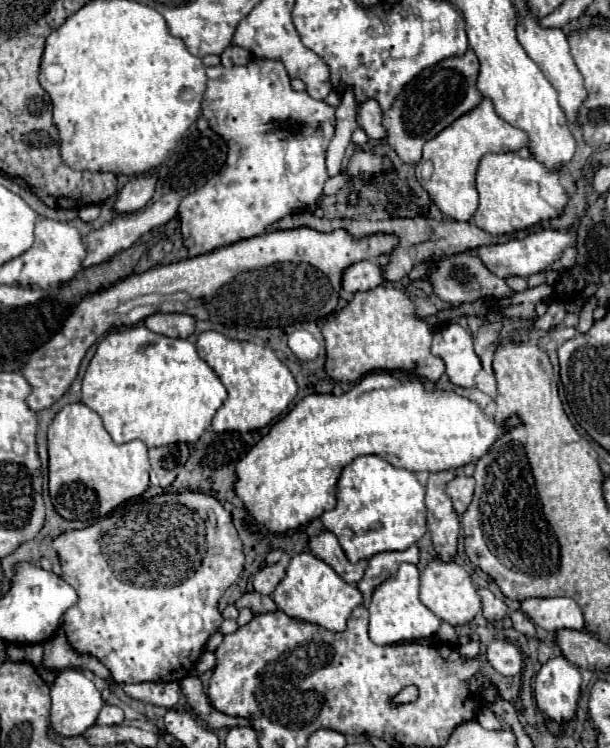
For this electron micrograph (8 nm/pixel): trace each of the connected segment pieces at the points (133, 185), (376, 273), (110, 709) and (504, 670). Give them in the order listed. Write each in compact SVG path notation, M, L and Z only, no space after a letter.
M142 174L142 176L130 178L124 184L124 188L118 192L112 208L116 212L120 212L120 214L136 212L138 208L144 208L146 202L154 194L154 186L156 186L156 178L150 176L150 174Z
M368 260L352 264L342 278L342 286L346 292L366 292L380 286L382 282L384 282L382 268Z
M104 704L100 714L98 714L98 720L96 724L122 724L122 710L118 706L110 706L110 704Z
M494 640L486 648L486 660L504 676L518 676L524 666L522 652L508 640Z

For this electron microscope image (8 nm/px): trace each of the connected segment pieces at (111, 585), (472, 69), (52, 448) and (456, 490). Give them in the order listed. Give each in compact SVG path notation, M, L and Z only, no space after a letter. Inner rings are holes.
M180 492L180 494L162 494L162 496L154 496L150 500L144 498L136 498L130 500L126 504L122 504L118 510L114 510L108 518L82 528L82 530L70 530L60 534L54 542L52 542L54 550L60 556L62 562L62 578L76 588L80 600L74 608L66 610L62 616L62 628L70 640L70 644L78 650L78 652L86 652L96 656L100 662L104 662L110 672L112 678L116 682L180 682L182 678L186 678L192 670L194 664L200 660L200 656L204 654L206 642L208 638L220 628L222 624L222 614L218 612L218 600L224 594L224 590L234 584L240 578L242 566L244 566L244 554L242 554L242 542L236 534L236 528L232 524L232 516L230 512L224 510L224 506L208 496L208 494L200 494L200 492Z
M468 50L464 56L446 58L414 76L414 80L410 80L410 84L406 84L406 88L396 96L392 108L382 112L382 124L386 128L386 138L382 142L388 144L400 160L408 164L420 162L422 146L428 140L480 104L482 94L476 88L478 68L480 64L476 54Z
M86 404L64 406L48 428L48 486L54 510L66 520L100 520L122 502L140 496L148 488L148 448L140 440L114 444L100 416Z
M456 476L454 480L450 480L450 484L446 484L446 494L450 496L454 510L458 514L464 514L472 494L474 494L474 478L472 476Z

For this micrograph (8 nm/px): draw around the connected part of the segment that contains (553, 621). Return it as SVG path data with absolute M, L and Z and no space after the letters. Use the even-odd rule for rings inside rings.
M528 598L522 602L522 612L538 626L542 626L548 632L560 630L560 628L584 628L584 616L580 606L566 598Z

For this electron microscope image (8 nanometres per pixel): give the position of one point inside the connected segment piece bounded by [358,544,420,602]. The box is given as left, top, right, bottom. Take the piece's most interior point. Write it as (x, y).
(383, 565)

